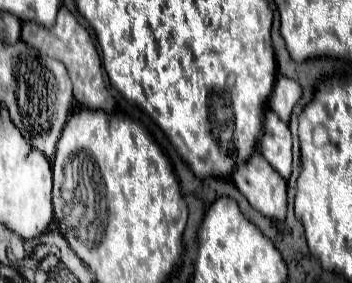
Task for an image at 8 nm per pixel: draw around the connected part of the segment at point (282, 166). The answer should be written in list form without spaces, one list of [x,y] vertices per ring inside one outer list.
[[[273,110],[265,112],[259,150],[265,160],[287,180],[291,174],[291,132],[289,126],[281,122]]]

